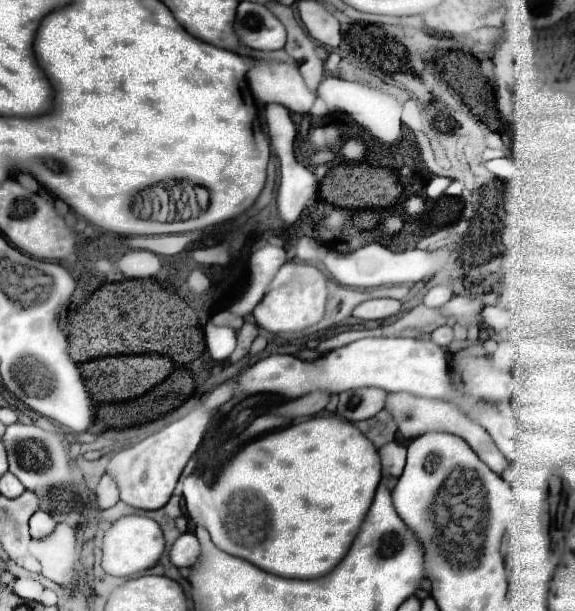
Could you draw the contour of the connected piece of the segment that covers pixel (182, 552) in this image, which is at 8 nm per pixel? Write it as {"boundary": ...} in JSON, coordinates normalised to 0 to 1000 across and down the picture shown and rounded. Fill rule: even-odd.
{"boundary":[[[320,872],[306,882],[296,902],[296,918],[306,928],[337,928],[348,915],[348,885],[337,872]]]}

